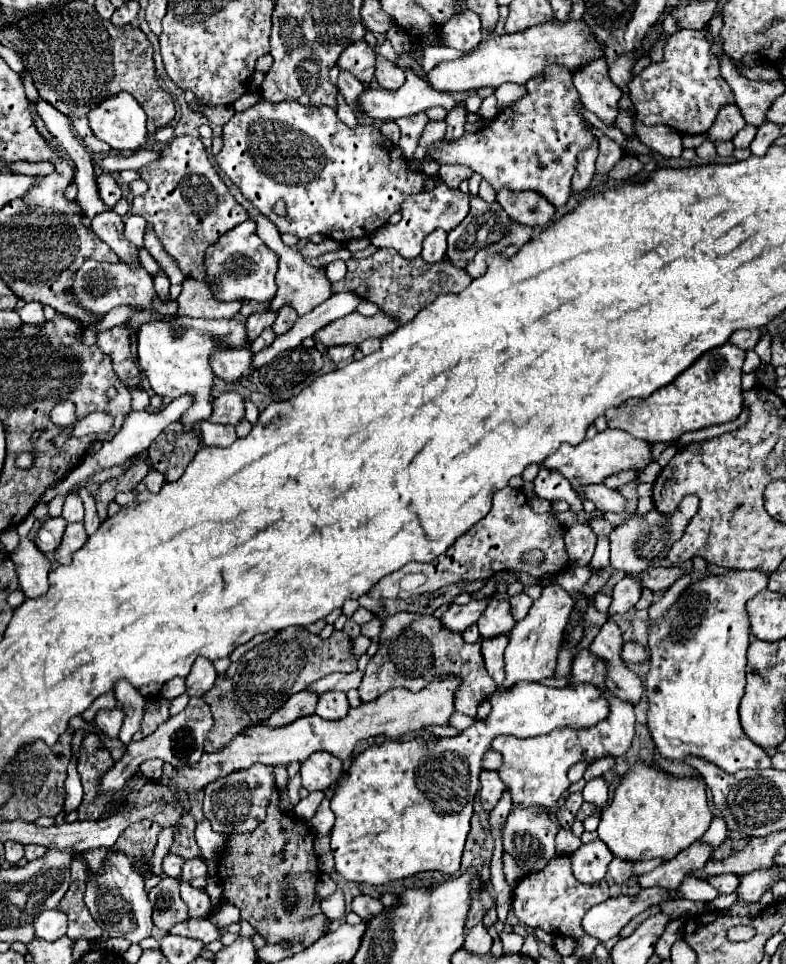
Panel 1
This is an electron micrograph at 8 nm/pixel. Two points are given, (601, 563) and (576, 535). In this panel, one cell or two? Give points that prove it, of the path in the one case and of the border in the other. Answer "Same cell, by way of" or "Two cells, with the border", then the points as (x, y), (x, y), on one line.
Two cells, with the border (589, 564), (591, 563), (591, 558), (595, 553), (598, 537)

